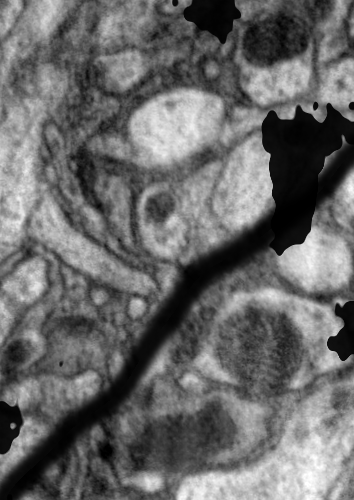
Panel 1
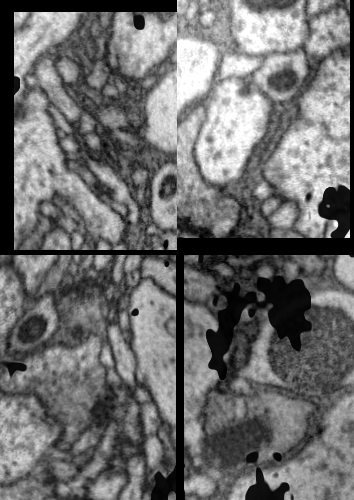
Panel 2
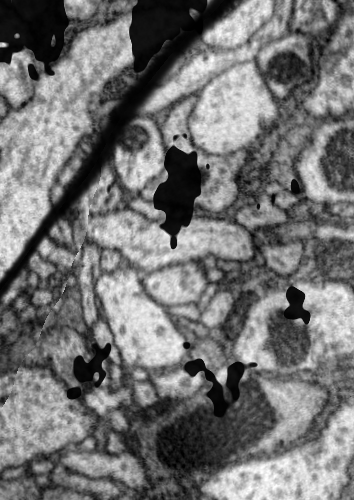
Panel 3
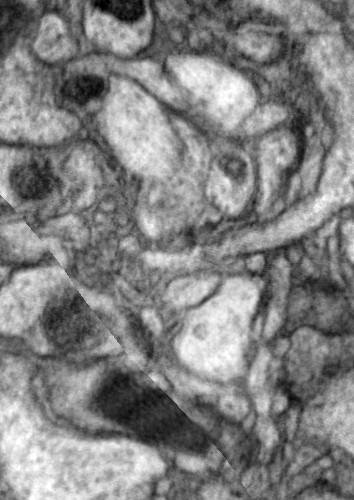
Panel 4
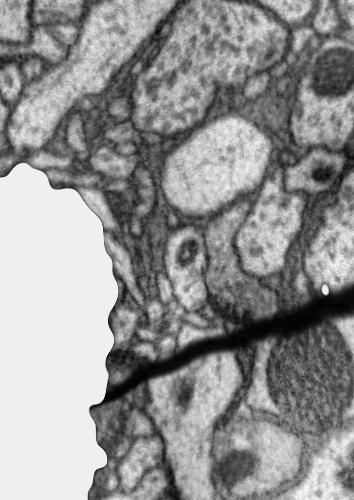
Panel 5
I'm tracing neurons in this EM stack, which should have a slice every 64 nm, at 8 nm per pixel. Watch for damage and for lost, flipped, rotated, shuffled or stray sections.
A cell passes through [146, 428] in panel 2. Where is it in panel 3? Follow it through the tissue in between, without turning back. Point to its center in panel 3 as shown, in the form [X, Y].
[146, 395]

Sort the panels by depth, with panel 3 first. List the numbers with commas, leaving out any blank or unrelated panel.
3, 4, 1, 2, 5

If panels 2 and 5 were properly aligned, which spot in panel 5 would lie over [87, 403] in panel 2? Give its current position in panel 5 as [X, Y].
[103, 430]

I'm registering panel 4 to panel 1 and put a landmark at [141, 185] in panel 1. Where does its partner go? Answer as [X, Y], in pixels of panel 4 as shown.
[251, 152]

